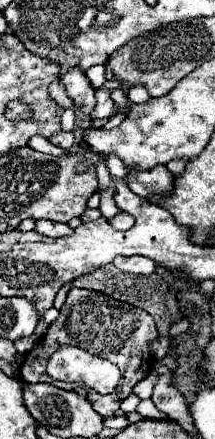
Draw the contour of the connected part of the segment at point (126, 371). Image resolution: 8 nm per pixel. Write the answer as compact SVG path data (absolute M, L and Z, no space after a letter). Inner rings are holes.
M70 289L68 299L64 303L64 307L60 309L58 319L50 325L50 329L46 331L46 335L36 343L36 347L26 353L26 359L20 367L20 379L26 383L54 383L54 386L72 391L78 387L84 387L88 393L90 403L94 405L94 409L102 415L102 417L114 417L116 411L120 409L122 399L126 399L134 385L138 381L142 381L148 373L150 367L154 363L152 355L150 355L150 341L158 337L156 325L152 321L152 317L142 311L136 309L128 303L116 301L108 295L96 293L96 291L88 291L88 289ZM62 345L74 345L74 347L82 347L84 351L98 355L102 359L108 359L112 363L116 363L120 367L122 379L118 383L118 387L114 389L112 395L98 395L96 391L82 385L81 383L63 382L52 379L46 375L46 363L50 359L50 355L62 347Z

